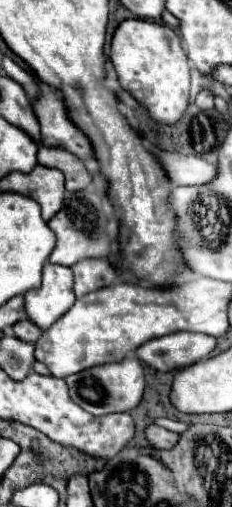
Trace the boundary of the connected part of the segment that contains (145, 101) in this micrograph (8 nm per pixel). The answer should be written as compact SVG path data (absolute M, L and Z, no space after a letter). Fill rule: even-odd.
M132 18L116 28L110 48L110 62L120 86L148 110L148 116L154 122L166 126L180 122L190 100L190 66L180 42L176 30L158 22Z

